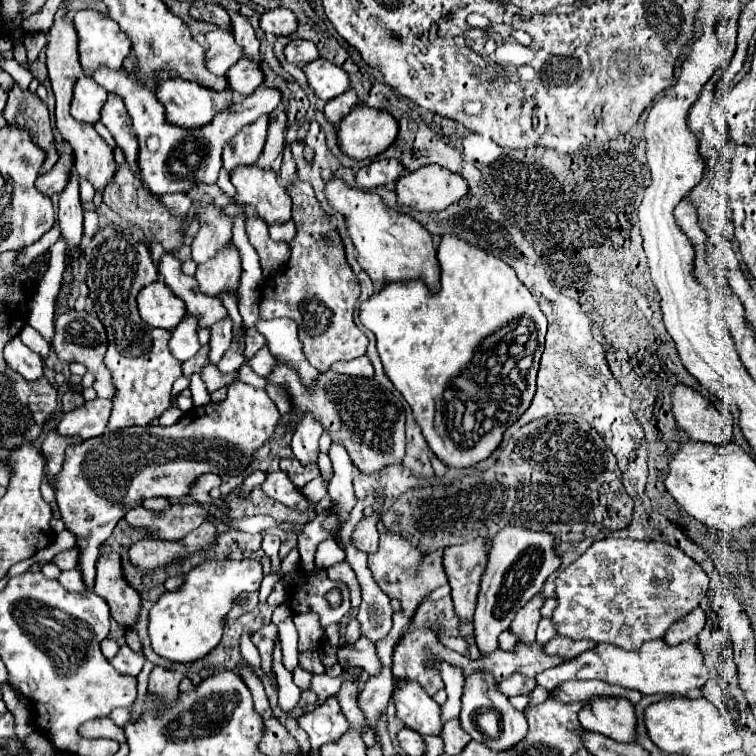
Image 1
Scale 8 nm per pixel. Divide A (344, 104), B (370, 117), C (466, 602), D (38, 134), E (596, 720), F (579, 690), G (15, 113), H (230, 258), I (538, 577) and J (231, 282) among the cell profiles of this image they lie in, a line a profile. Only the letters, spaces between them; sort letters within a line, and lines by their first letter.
A
B
C
D G
E
F
H J
I

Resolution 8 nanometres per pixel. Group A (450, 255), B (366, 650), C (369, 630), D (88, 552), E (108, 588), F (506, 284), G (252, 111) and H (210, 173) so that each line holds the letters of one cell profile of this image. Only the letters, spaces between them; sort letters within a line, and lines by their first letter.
A F
B
C
D
E
G H

